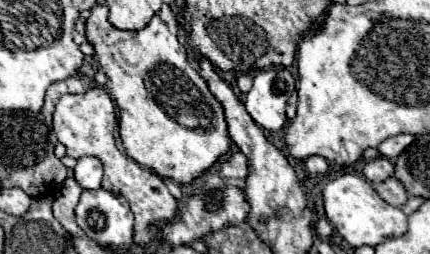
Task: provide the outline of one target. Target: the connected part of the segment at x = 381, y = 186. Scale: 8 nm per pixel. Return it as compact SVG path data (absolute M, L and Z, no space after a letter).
M394 176L384 182L372 184L372 188L378 192L378 196L382 196L382 200L386 200L388 204L394 204L396 208L400 208L408 200L408 192L402 188L402 184Z

